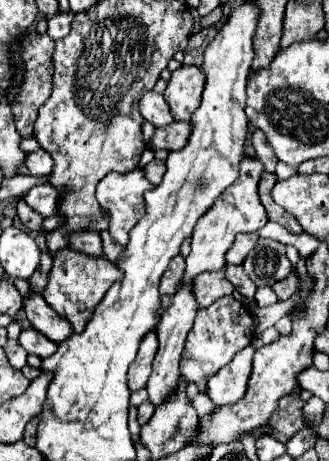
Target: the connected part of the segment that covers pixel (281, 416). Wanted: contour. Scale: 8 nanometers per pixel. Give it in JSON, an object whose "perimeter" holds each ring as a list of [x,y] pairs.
{"perimeter":[[[296,388],[296,392],[290,392],[286,396],[282,396],[276,412],[272,412],[268,426],[272,426],[272,436],[280,442],[288,442],[300,428],[306,426],[304,420],[304,400],[300,398],[302,388]]]}

